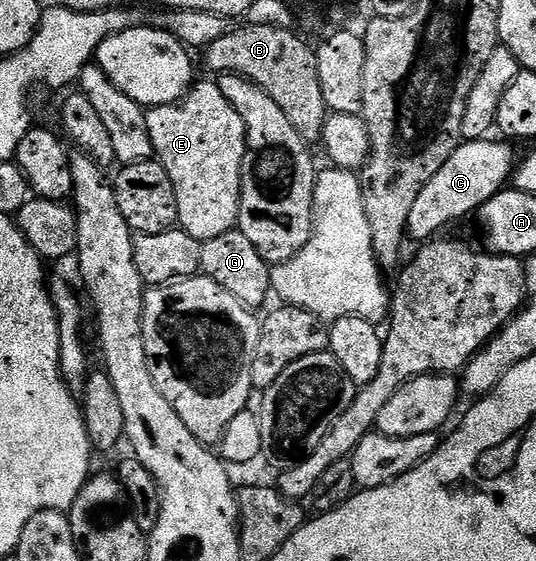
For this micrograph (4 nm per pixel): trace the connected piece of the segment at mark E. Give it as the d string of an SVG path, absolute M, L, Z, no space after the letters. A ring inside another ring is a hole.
M215 81L199 82L179 102L151 107L146 113L146 128L150 128L152 153L174 184L179 229L205 242L222 236L240 221L240 169L246 152L246 128Z

